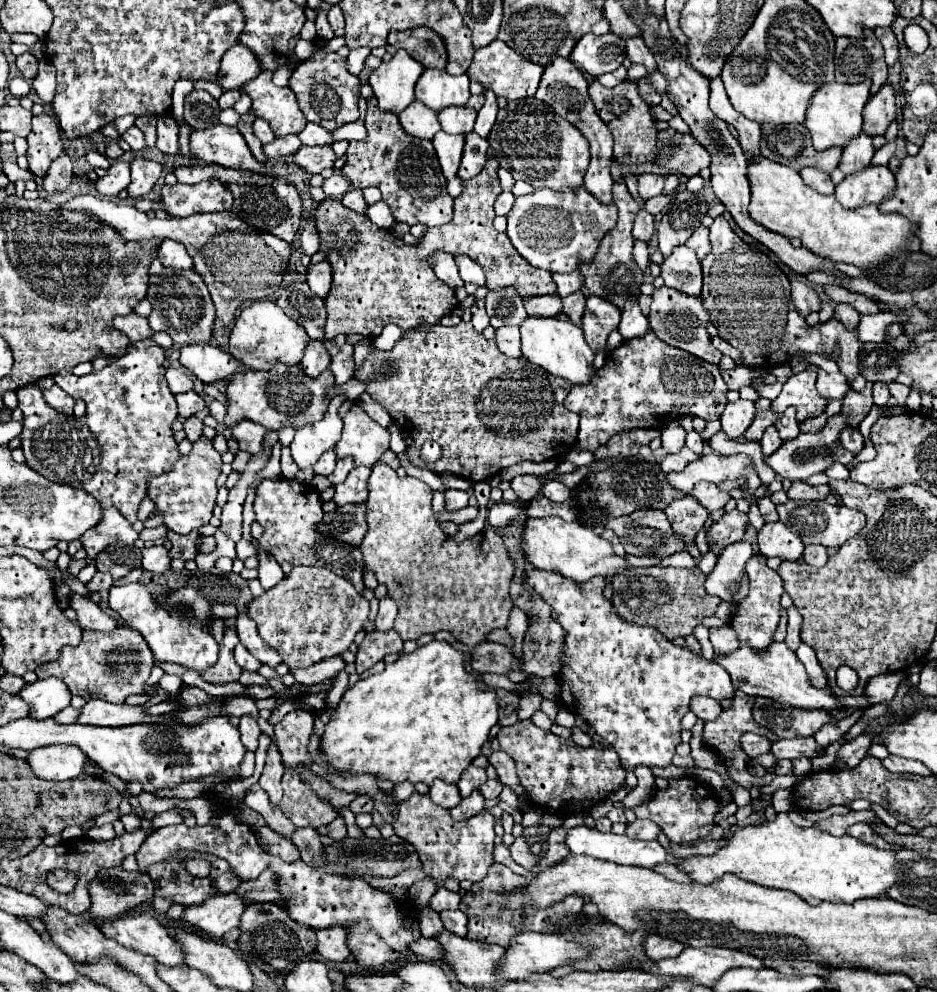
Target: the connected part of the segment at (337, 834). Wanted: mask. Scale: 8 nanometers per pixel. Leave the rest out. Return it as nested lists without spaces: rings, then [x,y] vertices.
[[[335,818],[335,822],[331,822],[327,826],[319,826],[317,832],[319,834],[325,834],[325,836],[331,836],[333,840],[341,840],[341,838],[347,836],[347,828],[345,828],[343,818]]]

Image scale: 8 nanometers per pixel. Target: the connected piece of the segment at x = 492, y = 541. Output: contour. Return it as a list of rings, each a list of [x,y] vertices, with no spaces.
[[[375,462],[367,498],[369,530],[359,546],[363,562],[387,586],[389,596],[401,604],[395,632],[403,640],[449,630],[459,642],[475,648],[487,642],[489,632],[507,628],[513,608],[509,598],[513,560],[501,536],[491,528],[455,544],[433,518],[431,498],[433,490],[425,482],[409,476],[399,480],[391,466]]]

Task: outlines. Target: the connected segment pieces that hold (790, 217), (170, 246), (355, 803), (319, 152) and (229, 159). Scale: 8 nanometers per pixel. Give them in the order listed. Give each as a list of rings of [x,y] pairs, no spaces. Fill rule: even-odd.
[[[767,158],[749,160],[751,204],[749,214],[755,222],[783,234],[787,238],[801,238],[803,246],[833,262],[847,262],[861,270],[877,270],[893,258],[905,258],[907,244],[915,236],[917,224],[911,224],[901,214],[881,214],[875,204],[859,208],[843,208],[835,196],[825,196],[803,184],[801,176],[783,164]]]
[[[165,240],[161,244],[161,248],[159,248],[159,260],[161,260],[163,266],[169,266],[173,270],[193,268],[193,258],[185,250],[185,246],[181,246],[179,242],[173,242],[173,240]]]
[[[359,795],[350,803],[349,808],[355,815],[359,813],[371,813],[374,803],[369,796]]]
[[[303,146],[293,156],[293,162],[309,174],[319,174],[323,168],[333,168],[335,160],[337,160],[337,156],[331,150],[331,146],[313,146],[313,148]]]
[[[219,124],[205,130],[193,130],[189,136],[189,148],[195,158],[209,164],[219,164],[233,170],[249,170],[257,174],[265,170],[265,164],[261,164],[251,154],[237,128]]]

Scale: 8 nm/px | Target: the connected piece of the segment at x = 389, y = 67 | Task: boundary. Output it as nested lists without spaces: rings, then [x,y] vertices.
[[[399,50],[389,62],[383,62],[369,76],[369,84],[375,92],[377,104],[385,112],[399,114],[413,100],[413,88],[425,68],[413,60],[405,50]]]

